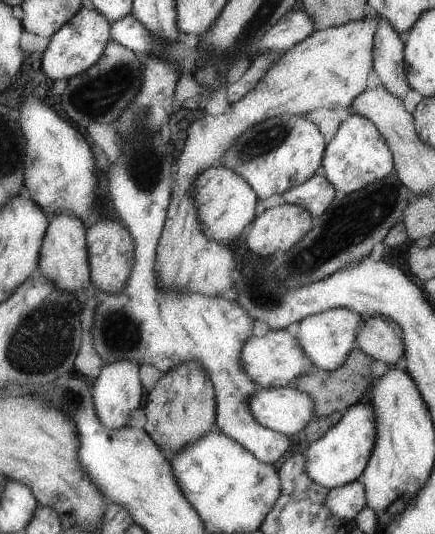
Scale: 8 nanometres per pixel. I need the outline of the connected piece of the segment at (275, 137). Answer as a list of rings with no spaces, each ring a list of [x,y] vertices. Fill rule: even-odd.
[[[281,114],[245,130],[215,165],[243,176],[254,188],[258,199],[264,200],[271,195],[283,195],[289,188],[311,179],[321,167],[326,147],[326,138],[314,120],[297,114]]]

